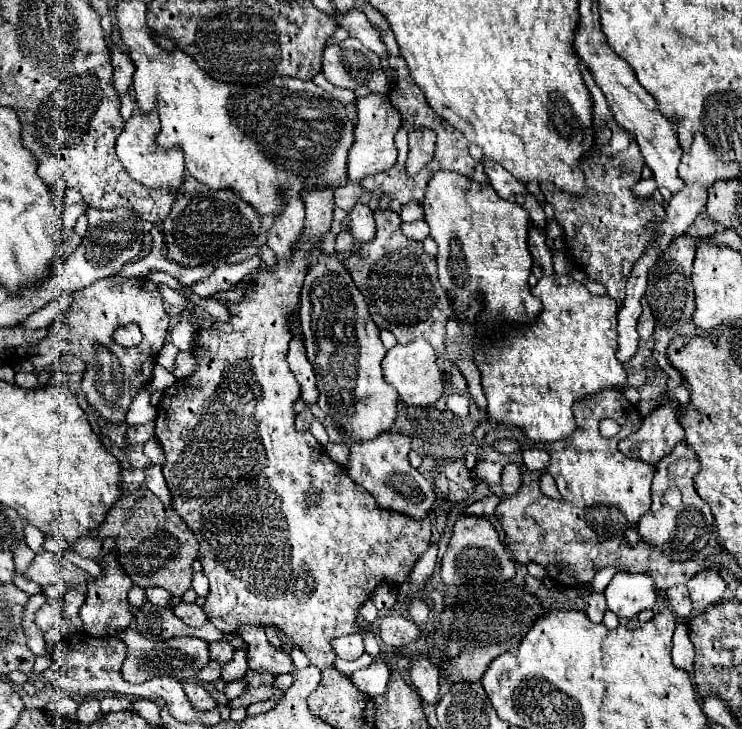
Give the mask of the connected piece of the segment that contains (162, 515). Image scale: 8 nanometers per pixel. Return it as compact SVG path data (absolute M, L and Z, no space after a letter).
M140 487L140 489L132 491L130 495L122 497L110 509L110 513L108 513L104 525L98 529L98 533L92 533L92 537L82 537L80 541L76 541L72 545L72 549L78 555L88 557L88 559L96 559L96 561L104 559L106 553L112 553L118 559L124 573L132 579L134 585L138 585L138 587L162 587L176 597L182 597L184 591L190 589L192 573L194 573L192 563L198 557L198 541L196 541L192 529L186 525L186 521L172 507L164 509L162 501L146 487Z

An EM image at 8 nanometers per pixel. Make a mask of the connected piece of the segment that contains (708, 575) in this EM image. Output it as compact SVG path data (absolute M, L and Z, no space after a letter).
M704 569L688 581L688 593L694 603L694 609L716 603L718 599L722 599L724 591L726 591L726 583L714 569Z

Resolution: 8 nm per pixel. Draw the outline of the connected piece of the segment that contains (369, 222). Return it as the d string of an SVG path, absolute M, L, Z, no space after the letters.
M356 203L348 211L348 229L346 231L354 237L354 241L358 245L364 245L366 241L370 241L376 235L372 209L366 203Z

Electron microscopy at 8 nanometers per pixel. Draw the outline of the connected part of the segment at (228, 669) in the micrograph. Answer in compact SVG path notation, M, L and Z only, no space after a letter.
M246 643L236 649L232 661L221 669L221 679L223 681L231 682L243 678L248 670L247 653L248 645Z

